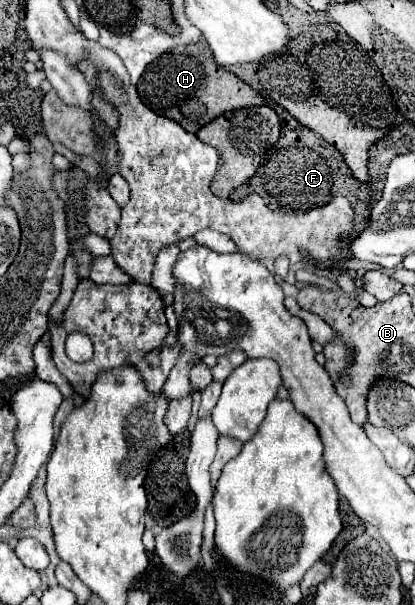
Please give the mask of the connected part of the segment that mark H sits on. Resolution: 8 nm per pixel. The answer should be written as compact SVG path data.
M190 43L164 53L148 65L136 89L142 101L152 111L174 119L190 133L196 133L200 127L204 127L226 111L264 103L264 97L256 93L250 85L246 85L234 73L216 65L216 61L212 59L212 51L206 43Z

